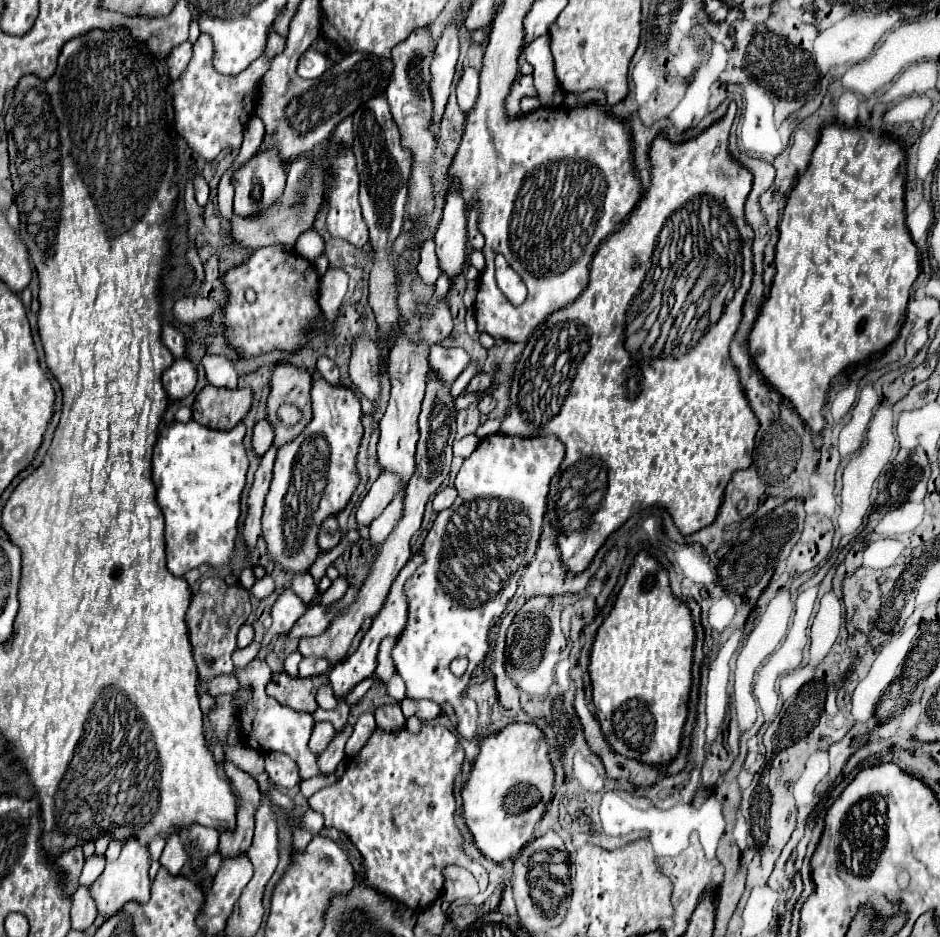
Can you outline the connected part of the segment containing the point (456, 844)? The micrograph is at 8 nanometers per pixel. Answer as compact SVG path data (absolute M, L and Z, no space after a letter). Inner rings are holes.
M422 724L418 734L406 728L394 732L376 728L364 748L346 758L344 772L336 778L336 782L318 790L308 804L312 810L324 816L326 826L344 832L358 848L364 862L364 882L368 888L404 904L412 912L424 912L442 894L446 866L460 866L472 872L480 890L486 890L488 886L486 870L464 852L464 838L454 822L454 782L462 772L462 762L464 750L458 736L440 724Z

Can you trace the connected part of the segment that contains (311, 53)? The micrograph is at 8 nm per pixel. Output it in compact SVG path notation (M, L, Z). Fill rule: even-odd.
M310 46L298 60L298 68L296 68L296 74L300 78L318 78L320 74L326 72L326 68L330 66L326 54L318 52L314 46Z

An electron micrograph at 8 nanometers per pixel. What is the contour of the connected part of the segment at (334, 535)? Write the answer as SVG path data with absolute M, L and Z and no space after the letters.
M334 516L326 518L320 526L320 532L318 532L318 548L322 552L328 552L340 542L340 538L342 538L342 534L340 534L340 528L336 524L336 518Z

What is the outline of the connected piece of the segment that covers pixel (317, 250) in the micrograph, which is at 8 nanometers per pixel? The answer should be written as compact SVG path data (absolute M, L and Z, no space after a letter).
M306 230L302 236L296 240L296 252L300 256L308 256L310 260L314 256L320 256L324 250L324 240L316 234L316 230Z

